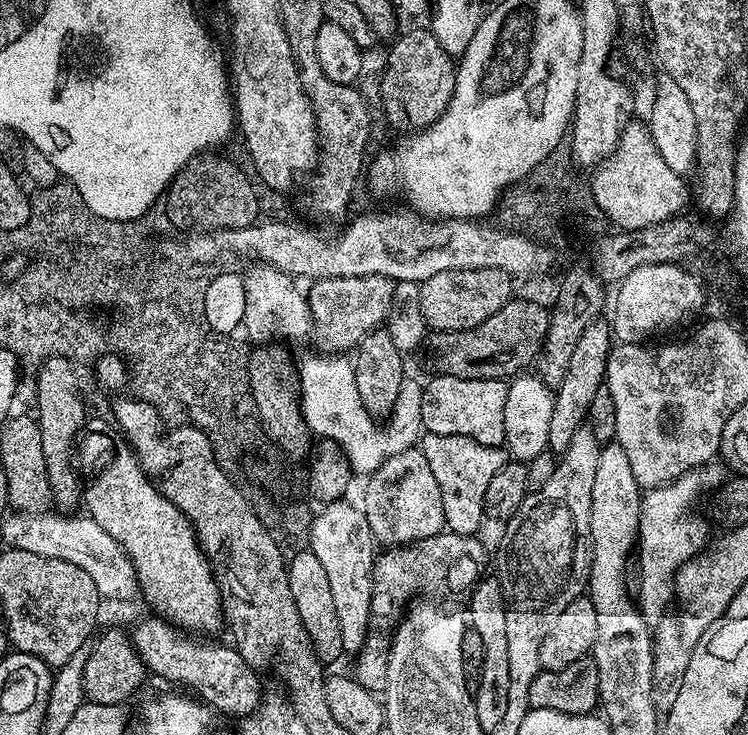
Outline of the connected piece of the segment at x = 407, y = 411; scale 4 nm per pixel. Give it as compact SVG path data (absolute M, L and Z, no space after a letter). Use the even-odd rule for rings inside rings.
M319 354L304 356L298 362L298 395L300 412L313 437L336 445L348 461L353 473L371 474L376 472L394 454L405 452L421 439L422 398L419 394L412 396L412 384L404 383L402 394L392 408L388 424L377 422L366 410L362 398L358 398L356 369L353 361L344 354Z

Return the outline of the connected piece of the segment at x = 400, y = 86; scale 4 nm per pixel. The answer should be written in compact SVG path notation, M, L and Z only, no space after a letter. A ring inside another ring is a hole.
M427 27L403 32L391 41L388 65L380 76L380 104L390 127L411 134L429 128L444 113L454 94L457 65Z

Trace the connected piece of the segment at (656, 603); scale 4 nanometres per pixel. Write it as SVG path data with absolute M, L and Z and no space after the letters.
M709 462L674 482L647 489L643 493L640 502L640 535L634 552L635 572L637 568L634 600L645 620L659 621L669 611L668 603L671 605L674 600L676 571L692 557L700 555L709 543L708 524L700 517L696 503L711 488L719 489L724 484L724 472L726 468L723 463Z

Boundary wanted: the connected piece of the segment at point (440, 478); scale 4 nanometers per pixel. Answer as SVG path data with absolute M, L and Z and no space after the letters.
M431 434L425 435L419 441L418 447L426 458L426 462L430 462L430 470L434 474L434 479L438 481L438 490L442 490L442 510L447 531L458 535L476 536L486 520L484 514L486 490L489 488L494 474L498 474L498 470L502 470L502 466L506 462L505 449L482 446L482 442L474 442L474 438L465 436L434 436Z

